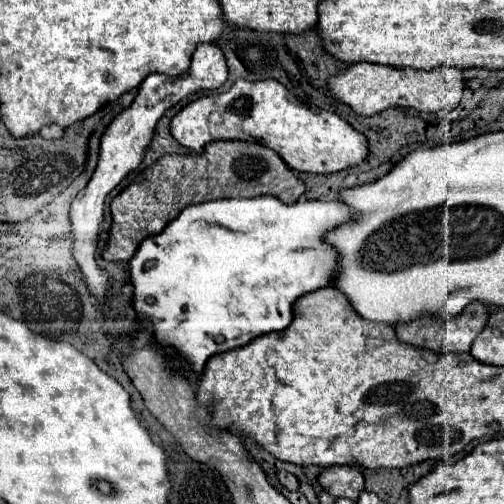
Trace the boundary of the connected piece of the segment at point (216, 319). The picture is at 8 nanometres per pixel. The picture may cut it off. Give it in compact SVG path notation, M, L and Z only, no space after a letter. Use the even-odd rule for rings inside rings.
M260 195L260 197L248 197L248 199L240 199L240 197L238 199L218 199L218 201L208 201L208 203L200 203L200 205L190 205L160 235L152 235L152 237L144 239L138 253L130 259L130 281L134 285L134 309L138 311L142 321L146 321L148 325L154 325L154 337L162 345L176 347L178 353L182 353L192 363L192 369L196 373L202 373L206 367L206 361L212 355L242 347L258 335L272 333L272 331L284 331L292 323L294 305L302 297L302 293L312 293L316 289L334 285L334 277L338 277L338 271L340 271L340 255L336 253L336 249L332 245L328 245L326 235L332 229L336 229L338 225L344 225L344 223L354 221L354 219L356 219L356 213L352 211L352 207L344 205L344 201L338 201L338 199L332 199L332 201L318 201L318 199L296 201L292 205L286 205L286 203L278 201L276 197ZM150 259L156 265L152 269L144 269L144 263L150 261Z

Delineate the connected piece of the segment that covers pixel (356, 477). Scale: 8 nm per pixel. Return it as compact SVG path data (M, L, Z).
M336 465L320 473L318 483L334 497L346 497L356 501L358 493L364 489L362 473L356 465Z

